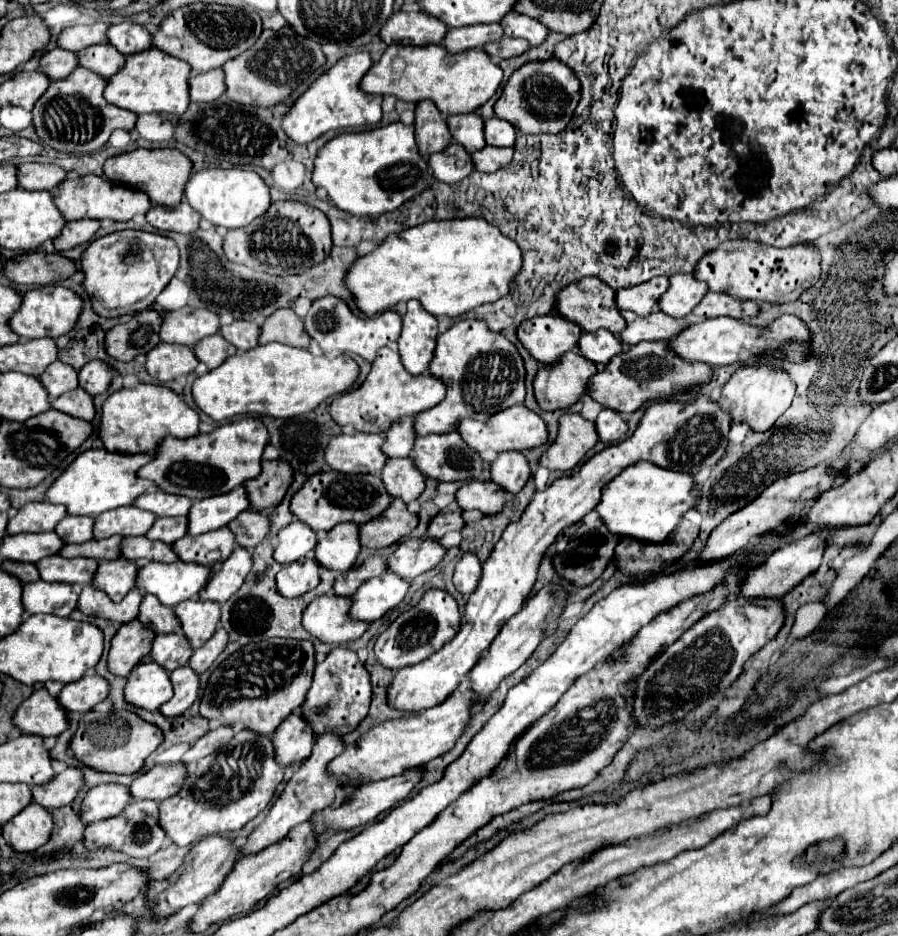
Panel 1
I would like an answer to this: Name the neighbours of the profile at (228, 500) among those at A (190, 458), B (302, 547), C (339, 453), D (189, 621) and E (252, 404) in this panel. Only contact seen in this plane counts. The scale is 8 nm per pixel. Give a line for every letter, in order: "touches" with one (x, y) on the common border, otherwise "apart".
A: touches (218, 494)
B: apart
C: apart
D: apart
E: apart

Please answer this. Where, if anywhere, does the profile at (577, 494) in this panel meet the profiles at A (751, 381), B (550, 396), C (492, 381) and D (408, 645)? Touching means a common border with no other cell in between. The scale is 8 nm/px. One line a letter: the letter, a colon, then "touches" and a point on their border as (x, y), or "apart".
A: touches (725, 410)
B: apart
C: apart
D: touches (440, 648)

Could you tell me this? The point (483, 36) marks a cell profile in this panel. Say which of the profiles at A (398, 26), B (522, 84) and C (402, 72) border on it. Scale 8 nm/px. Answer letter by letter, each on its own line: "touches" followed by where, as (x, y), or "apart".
A: touches (444, 36)
B: apart
C: touches (459, 51)

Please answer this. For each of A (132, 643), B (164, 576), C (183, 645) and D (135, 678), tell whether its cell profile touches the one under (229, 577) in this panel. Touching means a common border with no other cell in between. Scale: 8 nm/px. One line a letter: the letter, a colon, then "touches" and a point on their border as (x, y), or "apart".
A: apart
B: touches (205, 583)
C: apart
D: apart

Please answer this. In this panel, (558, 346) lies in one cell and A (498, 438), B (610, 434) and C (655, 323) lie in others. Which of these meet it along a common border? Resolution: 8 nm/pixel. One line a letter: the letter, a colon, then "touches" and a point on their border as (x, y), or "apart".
A: apart
B: apart
C: apart

